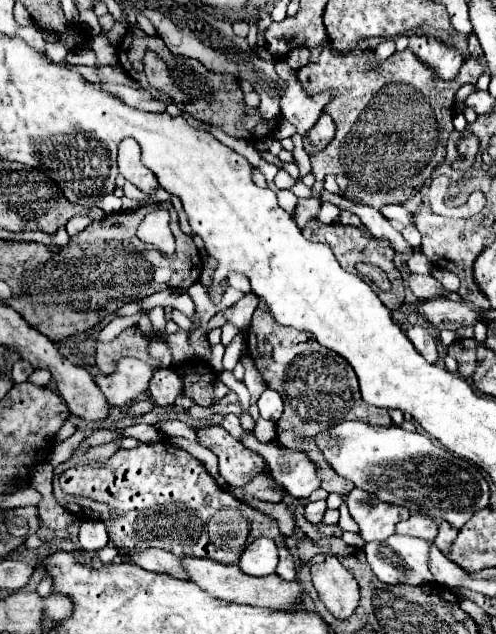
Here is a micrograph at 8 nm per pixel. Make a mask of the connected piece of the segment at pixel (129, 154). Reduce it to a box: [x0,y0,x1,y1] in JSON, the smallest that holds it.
[118,139,158,207]

